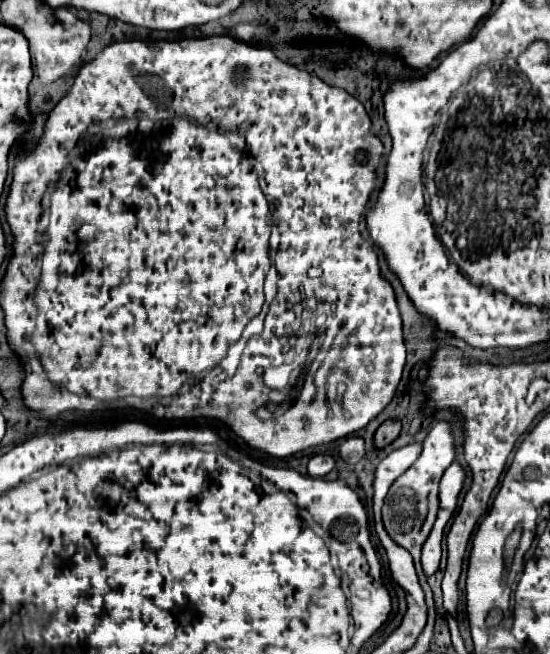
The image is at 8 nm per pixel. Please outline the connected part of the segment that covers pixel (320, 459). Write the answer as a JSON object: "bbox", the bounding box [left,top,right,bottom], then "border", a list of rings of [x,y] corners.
{"bbox":[307,454,335,476],"border":[[[319,454],[319,456],[313,456],[307,464],[307,472],[309,476],[325,476],[327,472],[331,472],[335,466],[335,458],[331,456],[325,456],[325,454]]]}

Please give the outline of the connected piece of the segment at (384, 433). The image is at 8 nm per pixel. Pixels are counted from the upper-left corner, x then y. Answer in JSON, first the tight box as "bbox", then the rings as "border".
{"bbox":[375,420,401,448],"border":[[[387,420],[379,426],[379,430],[375,432],[375,446],[383,448],[387,444],[391,444],[401,432],[401,420]]]}

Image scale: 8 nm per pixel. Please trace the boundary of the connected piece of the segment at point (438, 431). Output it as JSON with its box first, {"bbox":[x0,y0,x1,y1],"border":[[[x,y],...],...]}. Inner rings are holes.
{"bbox":[383,420,455,572],"border":[[[441,420],[429,430],[423,442],[423,452],[413,464],[413,468],[409,468],[409,472],[399,476],[399,480],[391,486],[385,498],[385,506],[383,506],[385,530],[389,532],[389,536],[393,536],[393,540],[397,540],[397,544],[401,544],[403,548],[411,552],[411,556],[415,558],[417,572],[423,572],[421,562],[419,562],[421,546],[427,540],[427,534],[431,530],[431,526],[425,522],[429,514],[429,492],[439,484],[443,472],[449,468],[453,460],[455,460],[455,440],[451,436],[451,424]]]}

